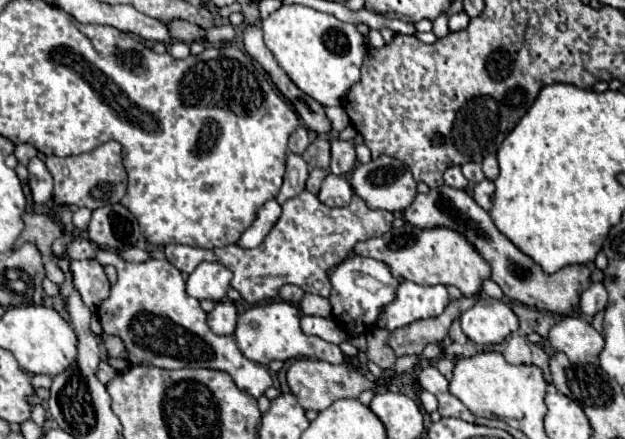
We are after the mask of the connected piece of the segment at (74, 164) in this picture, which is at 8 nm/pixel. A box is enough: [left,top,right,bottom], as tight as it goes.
[46,141,128,211]

